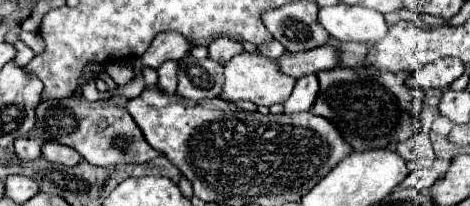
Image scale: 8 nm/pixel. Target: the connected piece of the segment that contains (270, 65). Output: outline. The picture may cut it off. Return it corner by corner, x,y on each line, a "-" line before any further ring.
247,53
245,55
235,55
227,65
225,65
225,85
223,85
223,95
221,99
227,101
251,101
255,105
265,105
271,107
275,103
285,103
285,99
291,95
293,91
293,83
297,79
293,79
291,75
281,75
281,71
277,71
277,61
263,57
261,53

